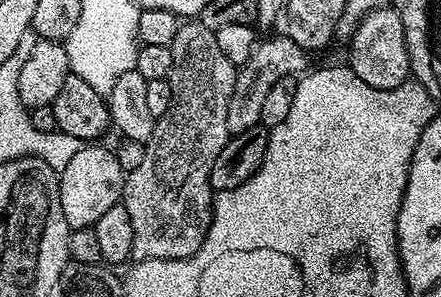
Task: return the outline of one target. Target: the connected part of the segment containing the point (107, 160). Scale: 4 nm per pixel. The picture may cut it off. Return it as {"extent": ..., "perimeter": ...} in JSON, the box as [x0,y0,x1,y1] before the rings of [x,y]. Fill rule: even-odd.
{"extent":[59,142,125,228],"perimeter":[[[95,142],[76,147],[73,158],[69,158],[69,166],[59,173],[59,197],[61,210],[65,214],[68,228],[89,228],[106,214],[114,204],[123,198],[123,182],[125,174],[121,170],[121,162],[117,162],[114,151],[110,147],[98,148]]]}

